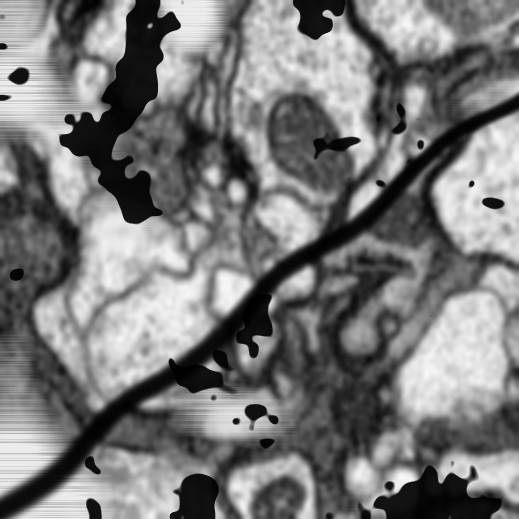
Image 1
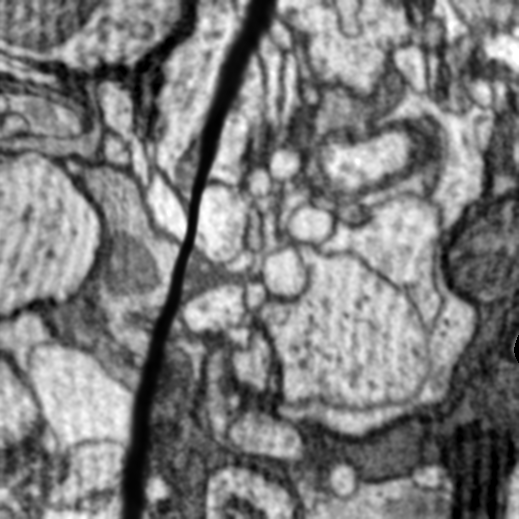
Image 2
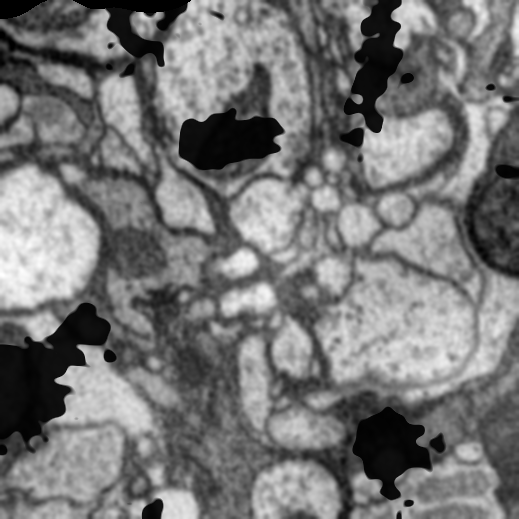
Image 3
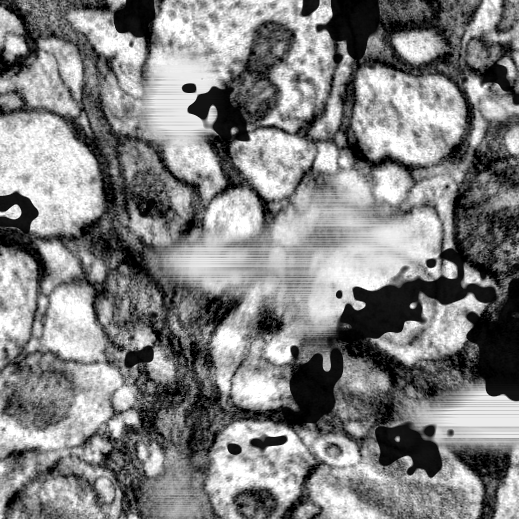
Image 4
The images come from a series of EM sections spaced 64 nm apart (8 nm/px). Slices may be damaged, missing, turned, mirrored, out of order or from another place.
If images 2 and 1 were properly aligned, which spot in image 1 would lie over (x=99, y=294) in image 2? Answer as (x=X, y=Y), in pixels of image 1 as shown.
(x=430, y=246)

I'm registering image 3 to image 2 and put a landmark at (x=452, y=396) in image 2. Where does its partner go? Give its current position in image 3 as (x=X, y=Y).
(x=498, y=369)

